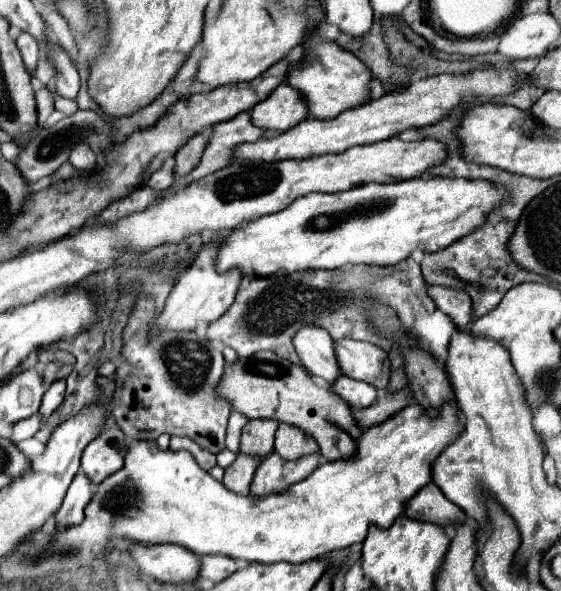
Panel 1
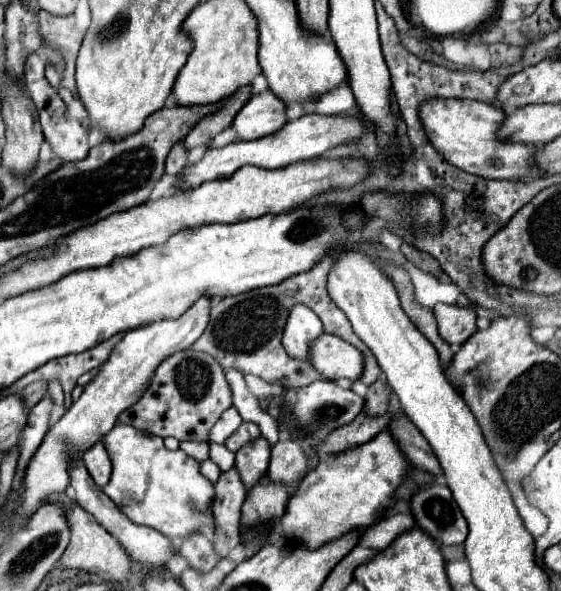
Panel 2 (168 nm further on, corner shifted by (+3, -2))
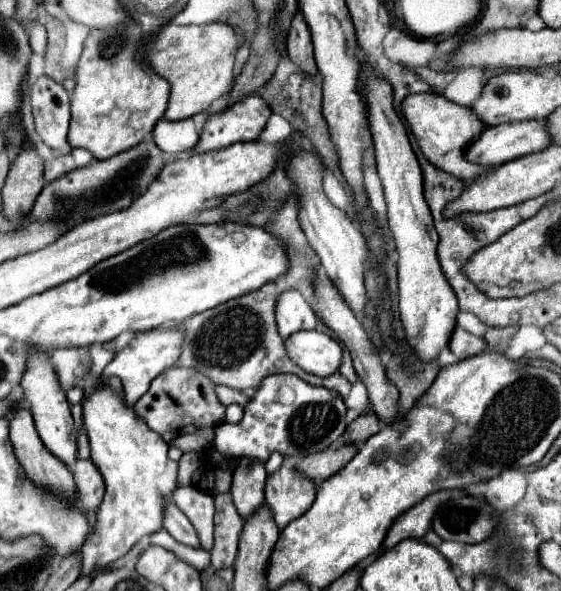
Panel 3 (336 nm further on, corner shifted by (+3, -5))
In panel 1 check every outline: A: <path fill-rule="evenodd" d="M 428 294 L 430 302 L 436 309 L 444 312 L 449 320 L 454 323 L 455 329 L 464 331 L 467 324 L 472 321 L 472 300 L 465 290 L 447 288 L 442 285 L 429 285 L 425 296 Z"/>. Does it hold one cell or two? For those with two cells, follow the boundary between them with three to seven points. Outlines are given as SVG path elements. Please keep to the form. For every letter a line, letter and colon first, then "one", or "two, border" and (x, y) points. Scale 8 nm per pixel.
A: one

